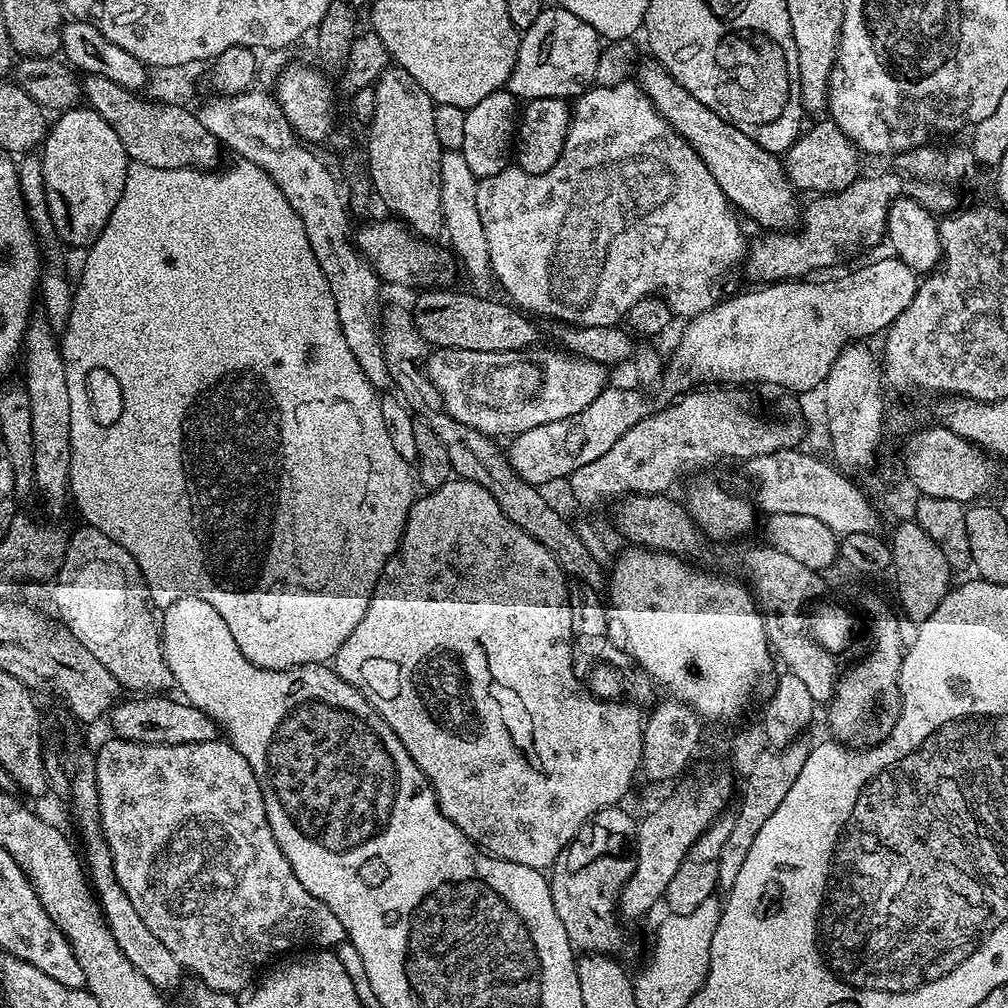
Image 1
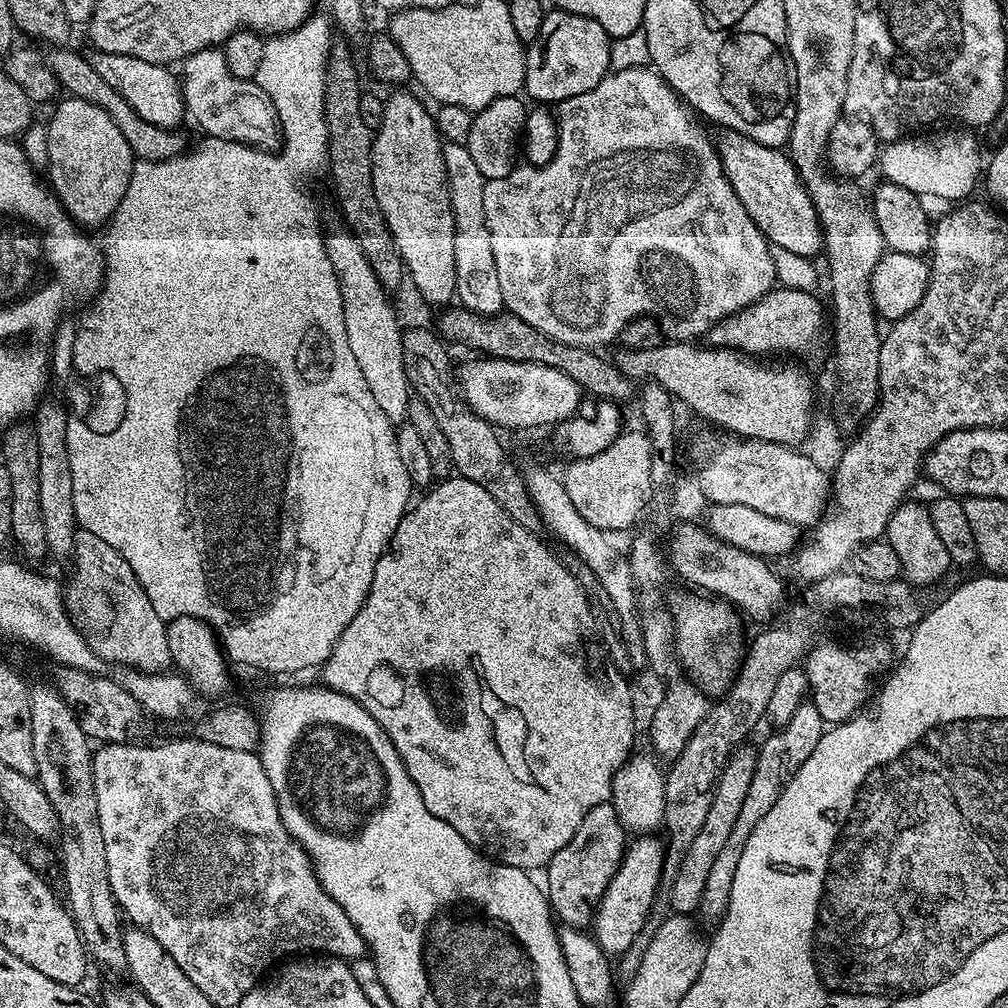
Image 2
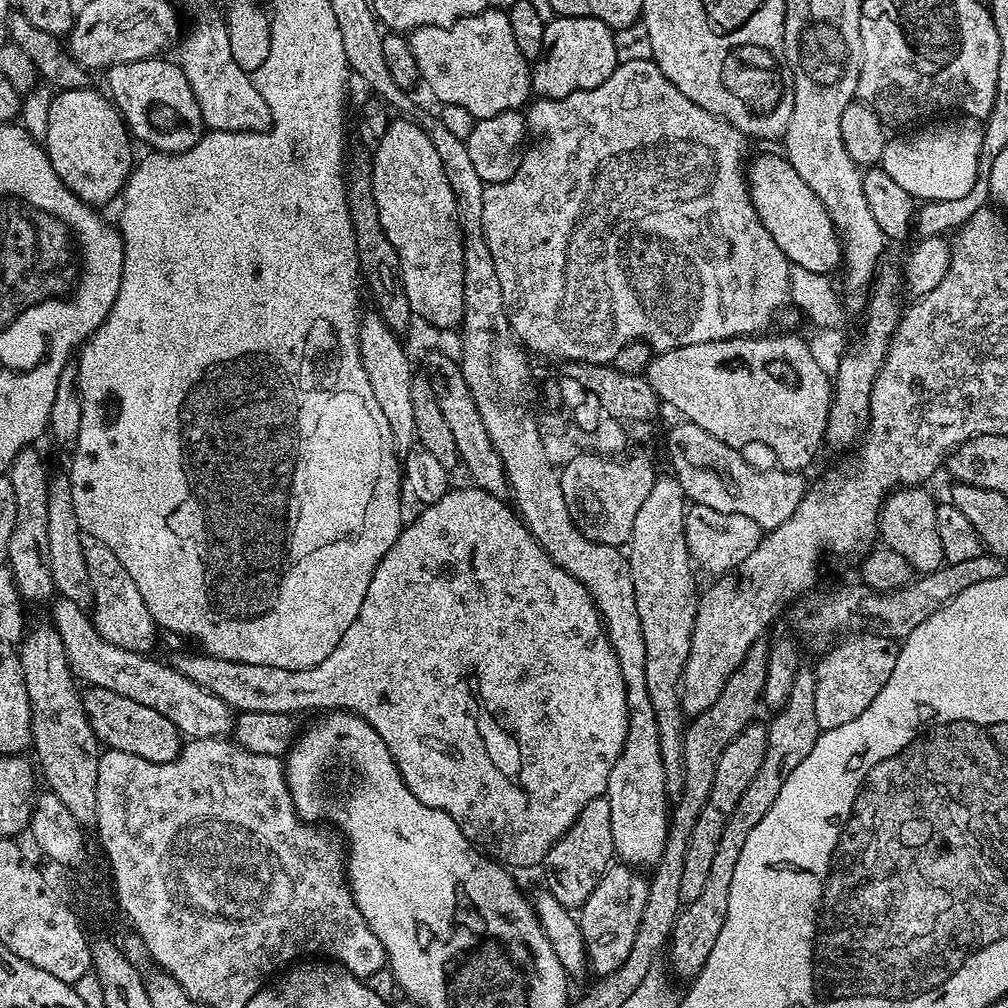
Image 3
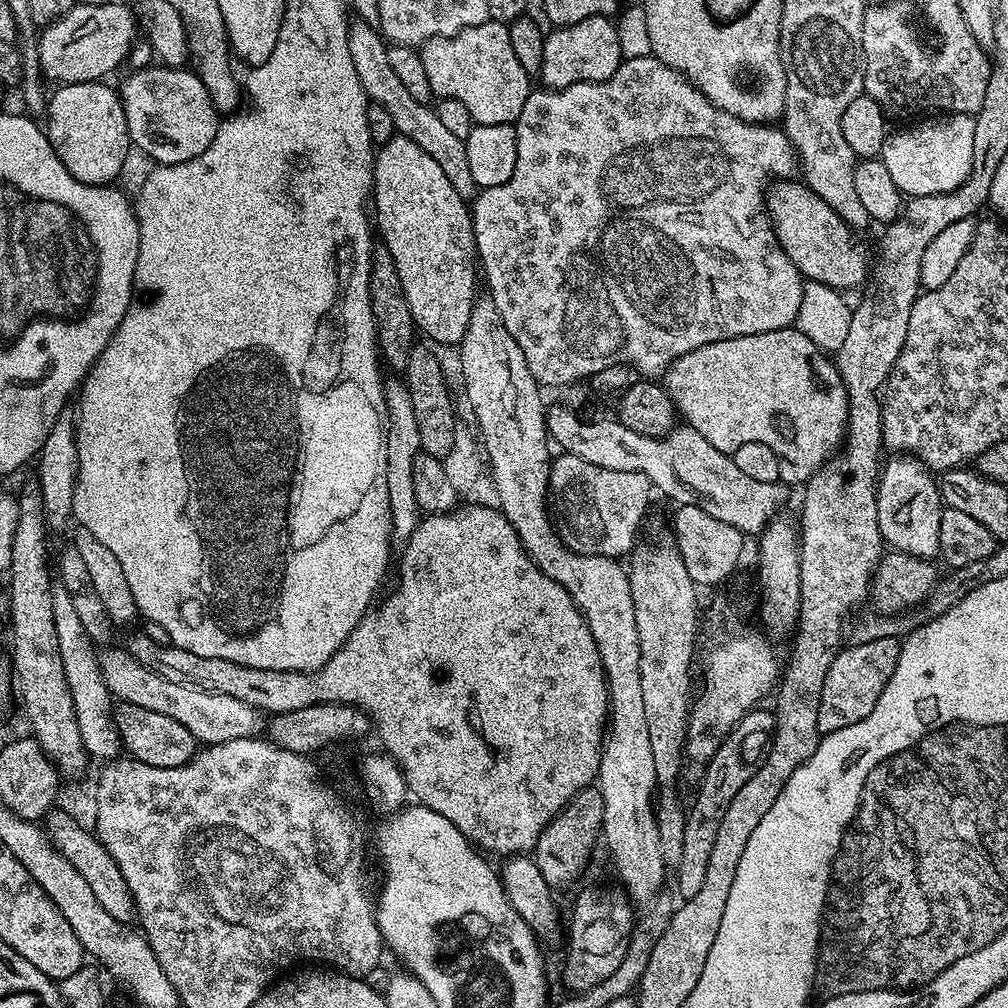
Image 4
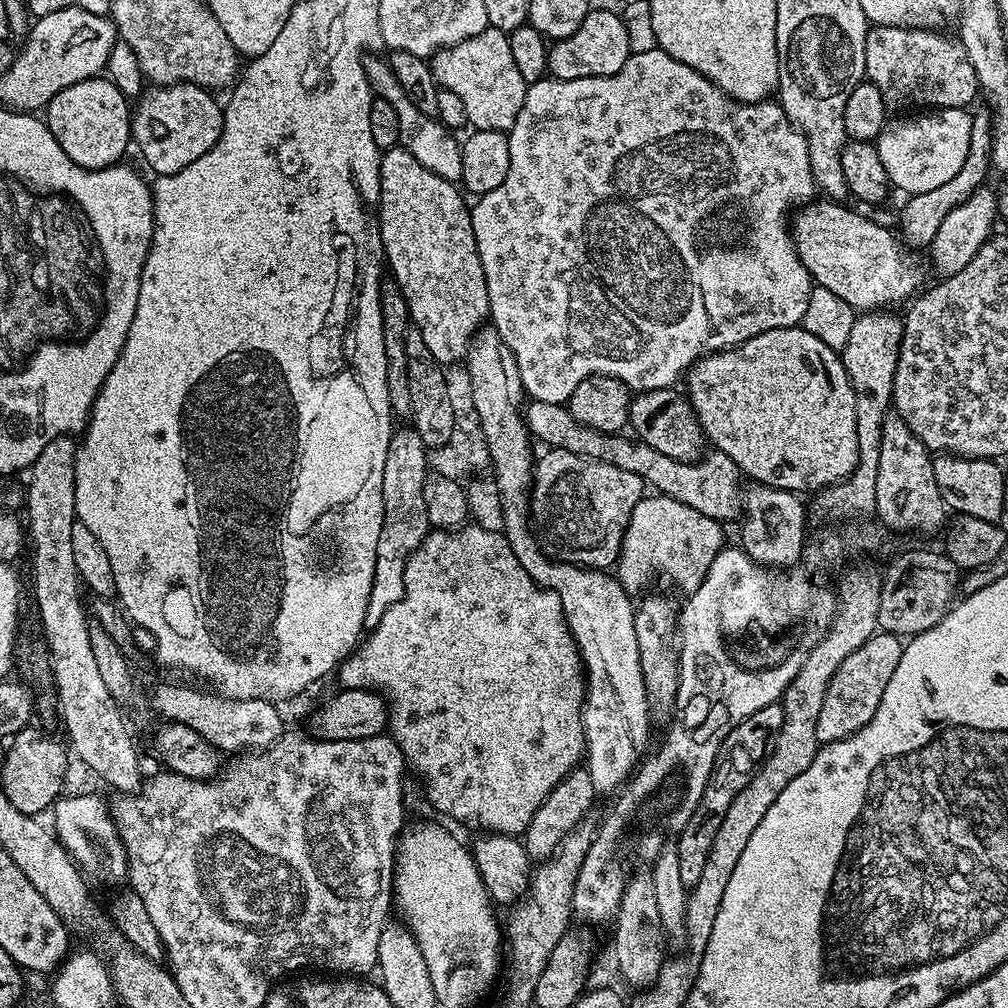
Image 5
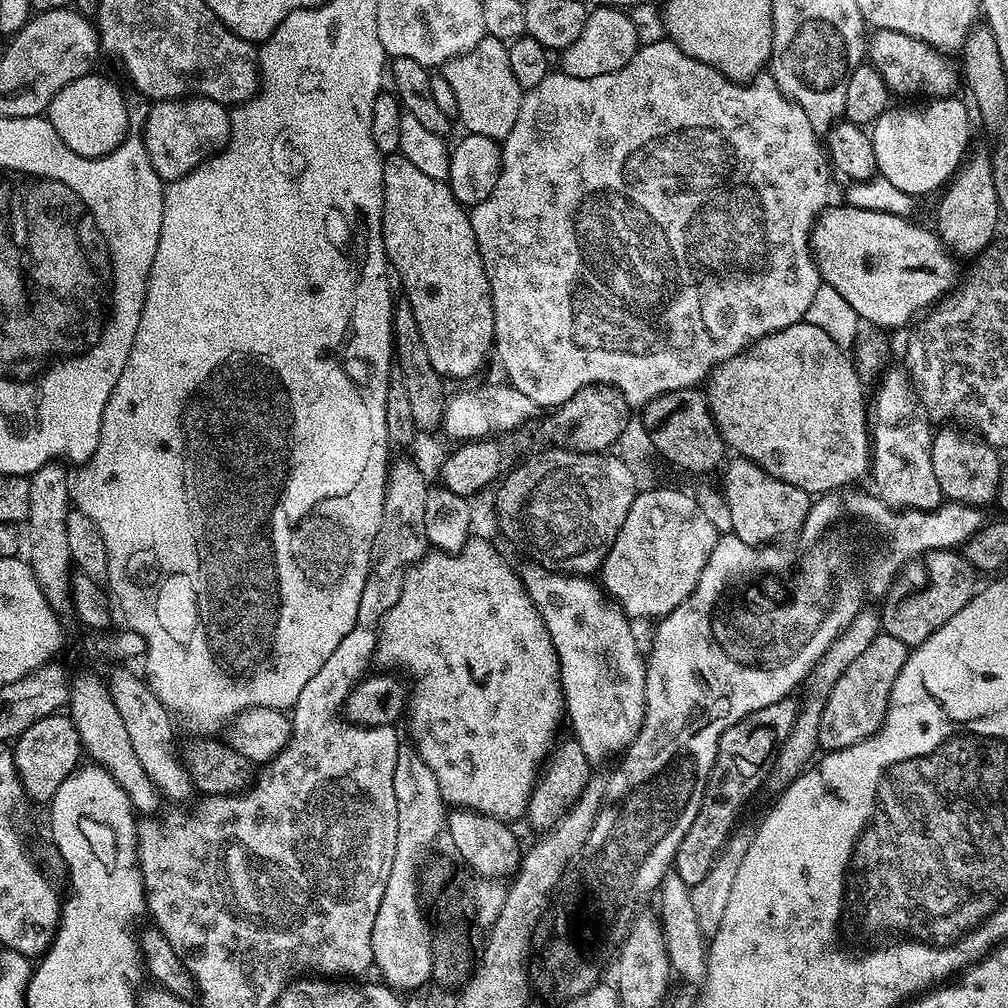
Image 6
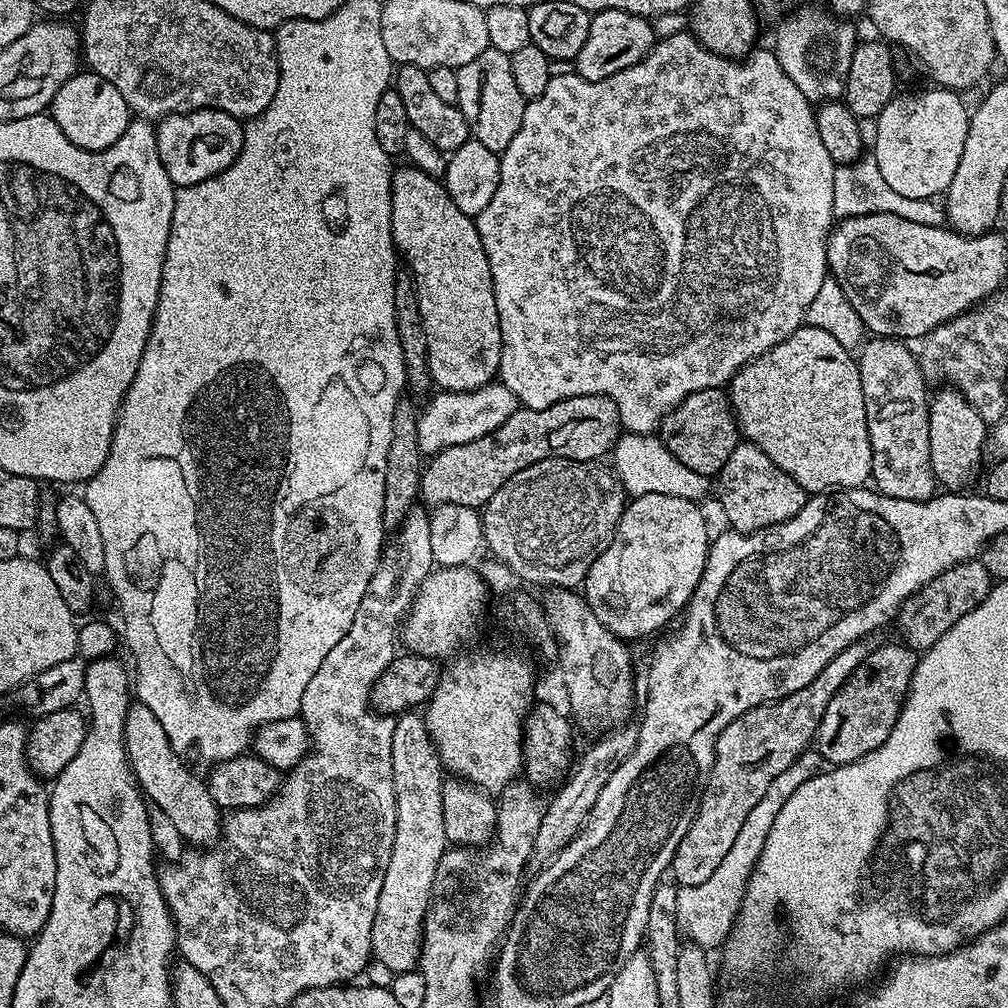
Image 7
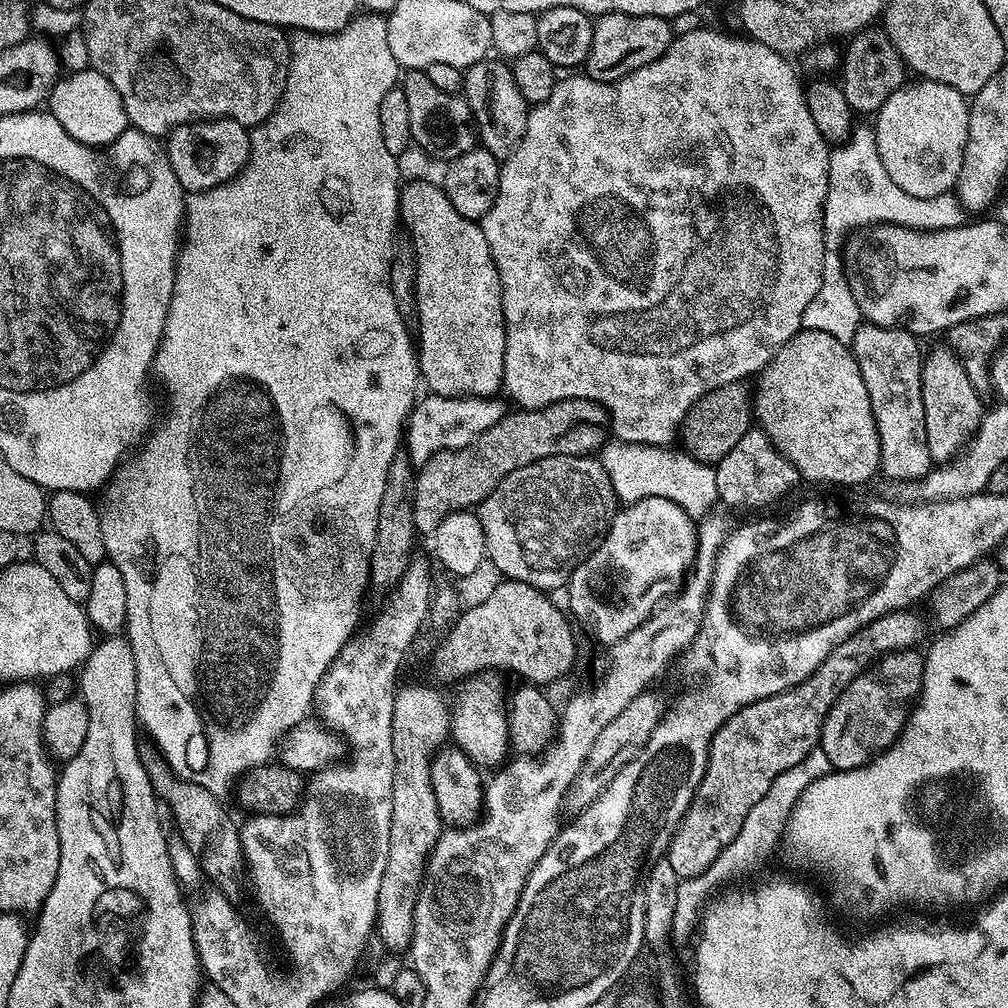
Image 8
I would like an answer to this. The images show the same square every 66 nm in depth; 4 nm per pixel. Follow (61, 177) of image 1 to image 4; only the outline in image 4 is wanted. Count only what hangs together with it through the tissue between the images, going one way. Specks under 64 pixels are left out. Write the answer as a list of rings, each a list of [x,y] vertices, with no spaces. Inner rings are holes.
[[[99,80],[61,84],[55,91],[48,98],[46,131],[58,158],[62,158],[62,166],[83,184],[111,185],[123,170],[130,149],[119,91]]]

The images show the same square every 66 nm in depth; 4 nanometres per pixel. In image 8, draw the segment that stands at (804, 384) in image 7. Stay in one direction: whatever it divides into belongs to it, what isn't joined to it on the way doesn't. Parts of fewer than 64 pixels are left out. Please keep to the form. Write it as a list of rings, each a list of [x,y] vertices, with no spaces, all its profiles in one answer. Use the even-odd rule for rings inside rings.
[[[803,330],[791,336],[788,341],[772,356],[772,361],[760,369],[754,384],[754,420],[758,428],[768,436],[773,446],[791,463],[805,481],[813,480],[816,484],[864,484],[872,475],[877,475],[880,467],[880,443],[874,414],[870,410],[870,394],[866,394],[866,382],[862,382],[862,370],[858,370],[856,357],[852,355],[849,345],[822,334],[822,330]]]

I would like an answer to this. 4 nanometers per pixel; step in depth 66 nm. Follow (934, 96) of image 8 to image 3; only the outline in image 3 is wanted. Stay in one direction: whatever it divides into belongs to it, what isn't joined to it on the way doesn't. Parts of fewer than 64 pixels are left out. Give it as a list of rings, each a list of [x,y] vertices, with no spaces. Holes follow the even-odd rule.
[[[957,115],[945,124],[917,127],[909,136],[889,139],[884,147],[880,164],[906,190],[920,202],[963,198],[978,178],[978,162],[982,150],[984,125],[977,117]]]

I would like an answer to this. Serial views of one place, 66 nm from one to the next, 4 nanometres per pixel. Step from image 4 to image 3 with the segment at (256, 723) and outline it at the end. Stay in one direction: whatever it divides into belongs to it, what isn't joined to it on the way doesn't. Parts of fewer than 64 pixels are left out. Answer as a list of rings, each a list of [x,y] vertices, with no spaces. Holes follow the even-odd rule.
[[[56,598],[51,601],[50,607],[50,620],[62,638],[68,664],[81,681],[85,680],[85,685],[114,690],[114,694],[122,694],[134,702],[142,702],[142,706],[150,706],[150,710],[158,710],[158,714],[166,714],[166,718],[170,718],[170,722],[178,726],[180,735],[184,738],[220,738],[231,729],[234,723],[233,709],[222,698],[184,677],[172,668],[171,663],[164,661],[163,664],[160,660],[151,660],[151,655],[106,642],[93,626],[89,613],[74,606],[74,602]]]

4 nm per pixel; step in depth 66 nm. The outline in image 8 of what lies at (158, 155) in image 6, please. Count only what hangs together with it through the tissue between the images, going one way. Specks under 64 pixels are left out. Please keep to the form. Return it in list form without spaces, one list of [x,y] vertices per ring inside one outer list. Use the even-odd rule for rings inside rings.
[[[227,118],[180,124],[173,128],[166,137],[166,151],[170,166],[185,193],[205,192],[234,179],[248,161],[249,135],[245,125]]]

